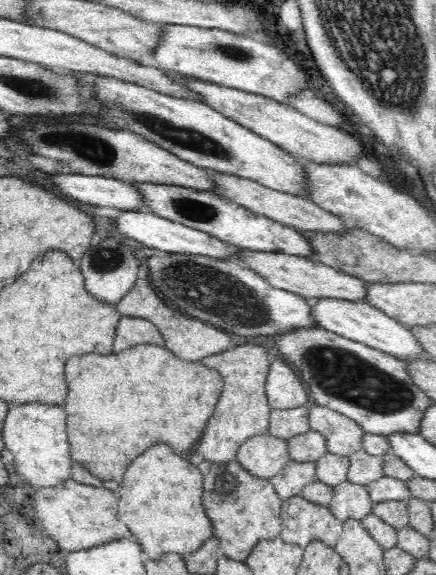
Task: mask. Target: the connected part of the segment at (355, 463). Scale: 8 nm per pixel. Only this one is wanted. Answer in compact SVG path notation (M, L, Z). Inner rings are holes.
M362 448L348 457L350 467L347 481L353 484L366 485L379 480L384 475L382 457L373 456Z

